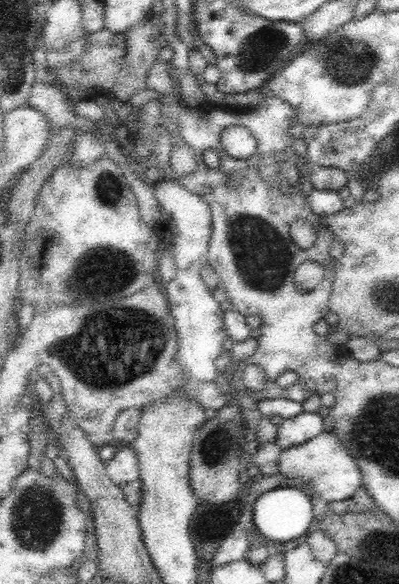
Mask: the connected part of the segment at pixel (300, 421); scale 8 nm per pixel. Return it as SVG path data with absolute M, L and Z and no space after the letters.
M303 411L295 417L284 419L278 426L276 442L281 449L289 449L317 437L321 431L323 419L319 414Z

